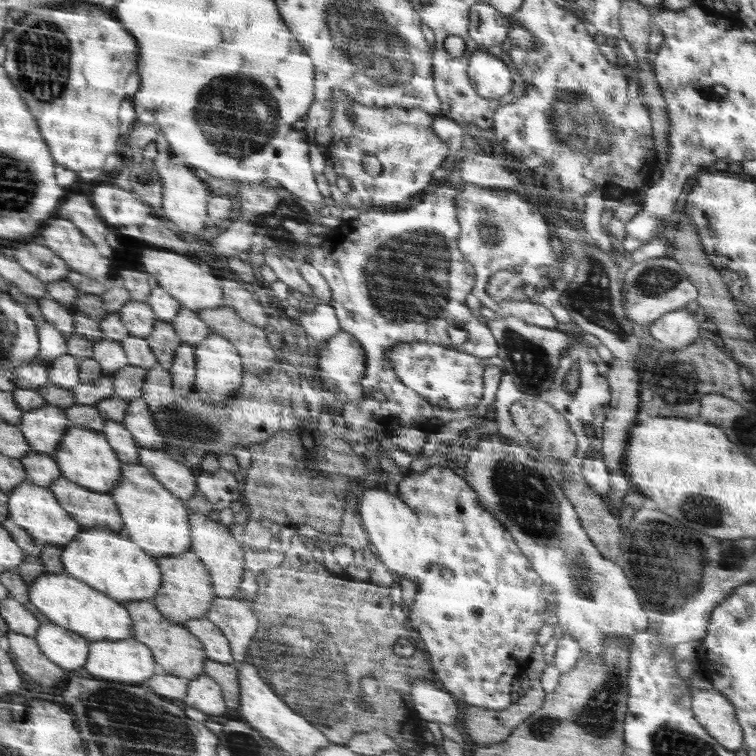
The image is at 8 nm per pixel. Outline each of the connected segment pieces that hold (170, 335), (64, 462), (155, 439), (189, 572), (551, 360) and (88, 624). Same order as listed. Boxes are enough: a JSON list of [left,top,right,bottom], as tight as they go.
[[145,319,183,370],[53,426,124,493],[121,399,167,450],[151,550,216,624],[486,316,599,398],[28,572,133,642]]

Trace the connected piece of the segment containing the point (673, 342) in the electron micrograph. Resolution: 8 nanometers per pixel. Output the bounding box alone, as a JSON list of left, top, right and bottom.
[648,308,698,350]

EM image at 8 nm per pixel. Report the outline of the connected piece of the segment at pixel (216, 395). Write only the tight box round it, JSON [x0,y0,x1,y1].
[194,333,244,410]

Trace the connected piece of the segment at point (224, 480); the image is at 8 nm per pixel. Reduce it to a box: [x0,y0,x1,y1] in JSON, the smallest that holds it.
[197,467,243,512]

